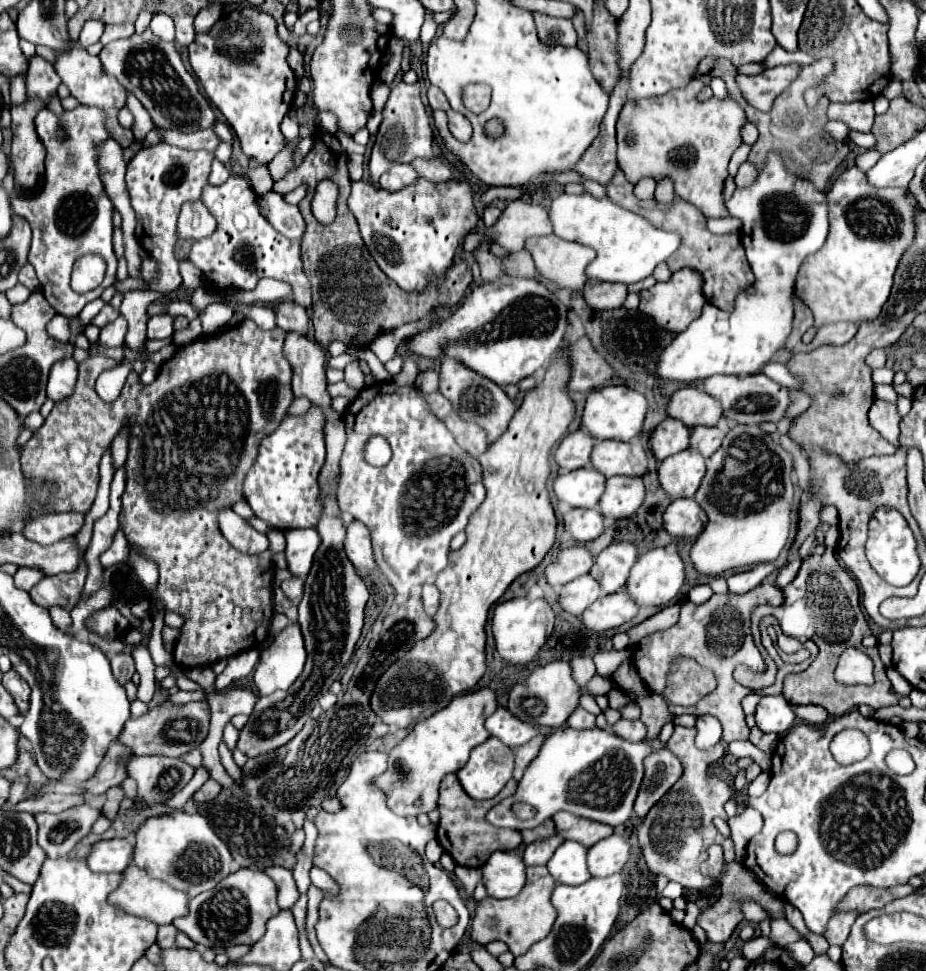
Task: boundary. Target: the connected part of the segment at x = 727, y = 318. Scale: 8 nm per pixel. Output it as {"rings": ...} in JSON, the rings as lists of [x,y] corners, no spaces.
{"rings":[[[770,152],[766,166],[760,170],[758,178],[750,188],[736,188],[734,196],[726,200],[726,210],[730,216],[742,220],[742,244],[746,248],[748,262],[752,272],[756,274],[756,282],[738,294],[736,308],[732,312],[724,312],[710,304],[704,304],[702,314],[694,324],[690,324],[684,332],[680,332],[664,350],[662,356],[656,360],[656,376],[668,382],[684,382],[692,384],[704,380],[714,374],[736,374],[746,376],[762,370],[770,358],[782,350],[792,326],[792,292],[794,280],[798,274],[800,264],[804,258],[822,248],[828,236],[828,208],[826,208],[826,194],[816,190],[808,180],[802,180],[786,170],[778,152]]]}

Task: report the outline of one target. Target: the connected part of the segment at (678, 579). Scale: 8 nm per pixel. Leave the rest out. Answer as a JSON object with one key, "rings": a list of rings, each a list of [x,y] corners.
{"rings":[[[664,546],[664,548],[654,548],[638,556],[624,590],[630,592],[634,602],[638,606],[666,606],[682,588],[684,584],[684,562],[680,560],[676,546]]]}

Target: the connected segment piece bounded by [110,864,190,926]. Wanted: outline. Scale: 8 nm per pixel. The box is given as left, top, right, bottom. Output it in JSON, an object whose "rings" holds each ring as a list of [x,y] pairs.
{"rings":[[[130,864],[130,868],[126,868],[122,872],[122,884],[110,894],[110,904],[122,908],[126,914],[132,916],[142,916],[152,920],[154,924],[172,924],[174,918],[178,916],[186,916],[188,914],[188,896],[176,888],[170,888],[170,884],[150,878],[144,870],[140,870],[138,866]]]}

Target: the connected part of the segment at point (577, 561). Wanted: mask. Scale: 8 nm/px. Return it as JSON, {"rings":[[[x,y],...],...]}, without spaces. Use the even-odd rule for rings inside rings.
{"rings":[[[572,546],[560,550],[558,558],[546,566],[546,582],[554,588],[568,584],[570,580],[588,574],[594,564],[592,554],[584,546]]]}

